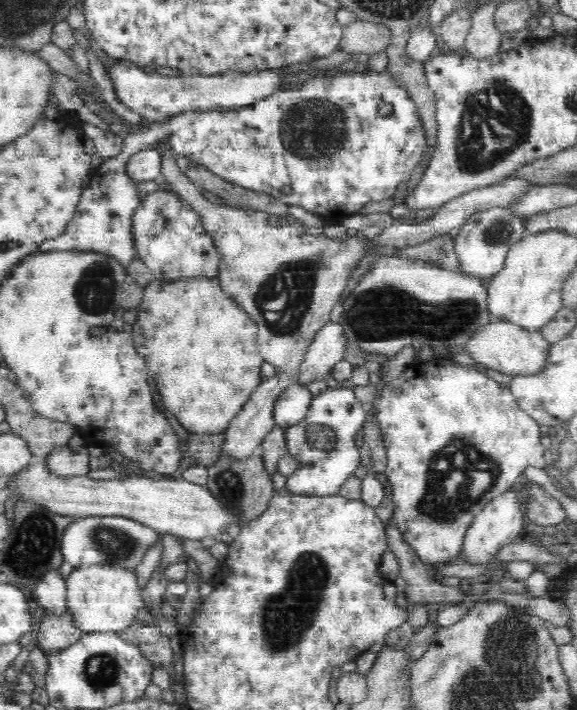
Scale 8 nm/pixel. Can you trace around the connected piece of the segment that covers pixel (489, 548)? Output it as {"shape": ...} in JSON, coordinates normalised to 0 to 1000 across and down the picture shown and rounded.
{"shape":[[[893,686],[844,707],[808,748],[799,770],[801,790],[834,800],[858,792],[858,785],[899,755],[905,748],[905,732],[908,732],[906,701],[894,696]]]}

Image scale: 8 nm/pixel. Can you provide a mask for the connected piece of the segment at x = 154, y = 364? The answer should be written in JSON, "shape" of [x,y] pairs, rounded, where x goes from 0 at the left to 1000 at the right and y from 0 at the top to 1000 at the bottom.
{"shape":[[[376,390],[312,392],[308,396],[282,397],[265,392],[250,403],[248,421],[239,434],[239,446],[229,455],[229,476],[239,499],[250,504],[255,513],[255,524],[270,538],[270,546],[284,565],[284,573],[305,589],[305,592],[334,611],[374,613],[388,611],[399,594],[421,577],[421,573],[433,565],[440,548],[452,541],[451,515],[458,513],[458,506],[449,497],[447,482],[444,482],[444,455],[425,441],[425,437],[412,431],[395,414],[383,407],[383,400]]]}

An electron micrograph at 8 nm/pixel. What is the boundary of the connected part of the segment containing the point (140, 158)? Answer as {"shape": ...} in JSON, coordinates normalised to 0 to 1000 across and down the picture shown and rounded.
{"shape":[[[256,206],[256,208],[236,214],[224,223],[217,235],[217,244],[234,258],[276,254],[284,224],[284,215],[277,217],[269,207]]]}

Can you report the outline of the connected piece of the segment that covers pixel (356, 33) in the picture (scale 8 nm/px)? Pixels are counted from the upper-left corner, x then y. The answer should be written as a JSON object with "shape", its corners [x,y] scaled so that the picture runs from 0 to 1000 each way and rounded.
{"shape":[[[617,27],[594,38],[594,49],[584,70],[608,75],[648,76],[662,73],[676,61],[676,41],[662,32]]]}

